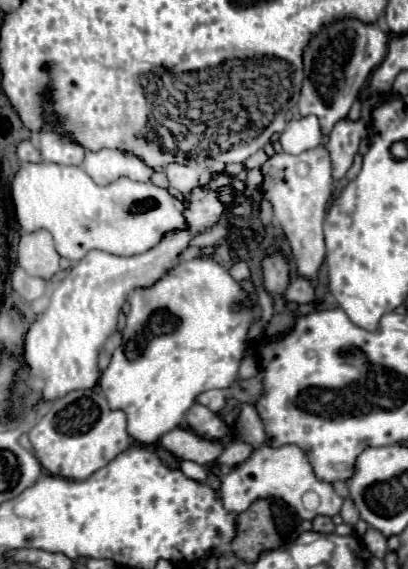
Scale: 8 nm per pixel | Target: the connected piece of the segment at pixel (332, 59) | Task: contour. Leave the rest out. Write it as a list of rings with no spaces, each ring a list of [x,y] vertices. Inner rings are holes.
[[[343,19],[319,31],[305,51],[305,79],[301,87],[299,113],[315,115],[321,123],[321,133],[329,135],[333,125],[347,119],[353,101],[365,87],[371,71],[381,65],[387,51],[387,35],[379,25],[365,25],[355,19]]]

